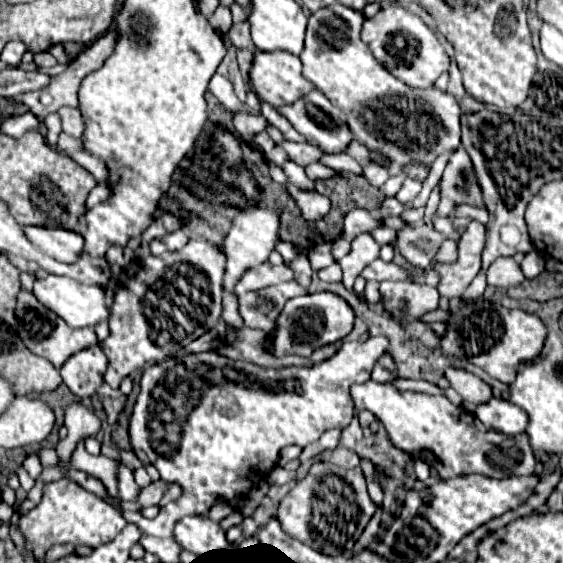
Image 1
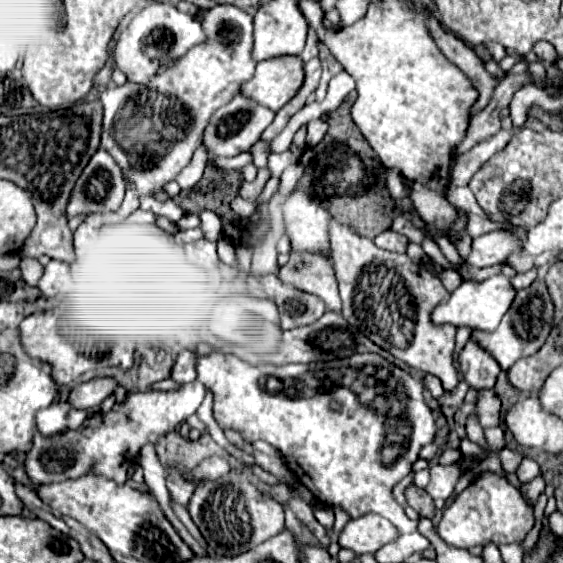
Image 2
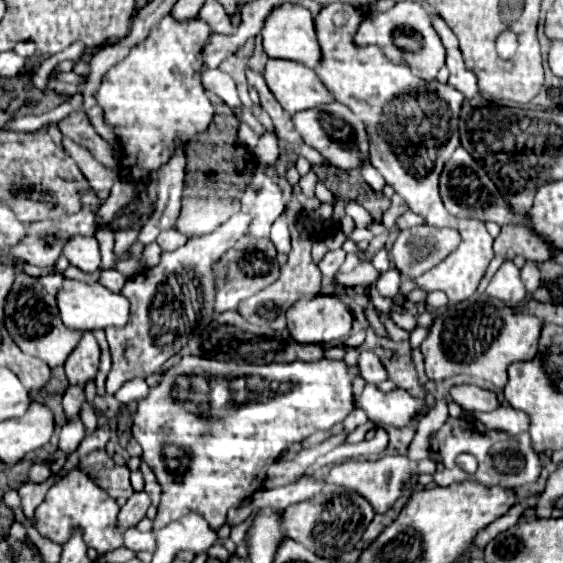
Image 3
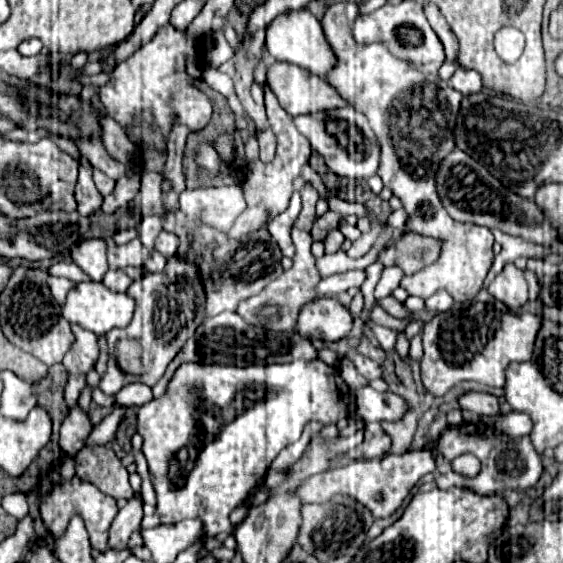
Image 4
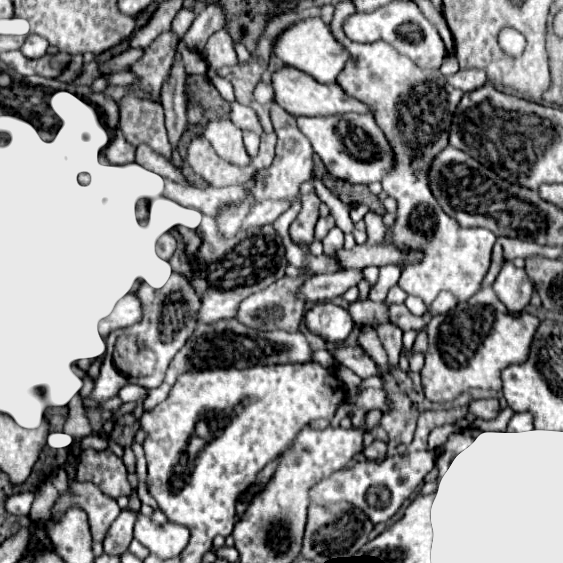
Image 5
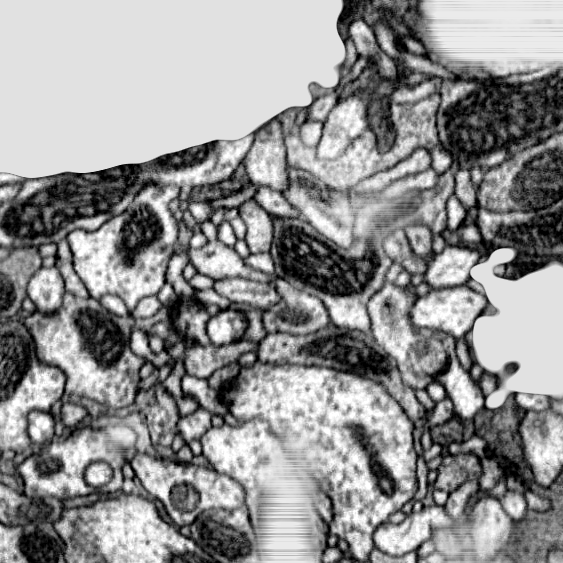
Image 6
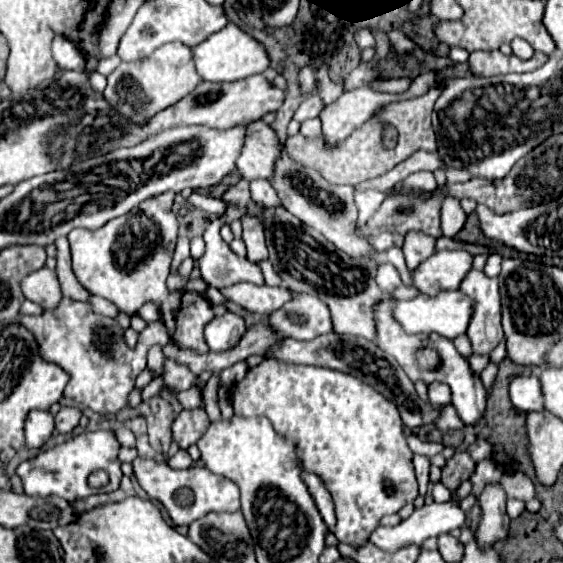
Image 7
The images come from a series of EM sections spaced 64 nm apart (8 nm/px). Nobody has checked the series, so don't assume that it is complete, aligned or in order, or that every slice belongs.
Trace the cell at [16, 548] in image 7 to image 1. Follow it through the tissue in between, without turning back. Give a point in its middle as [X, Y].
[547, 552]

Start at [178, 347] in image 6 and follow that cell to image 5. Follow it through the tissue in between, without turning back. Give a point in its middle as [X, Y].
[350, 356]

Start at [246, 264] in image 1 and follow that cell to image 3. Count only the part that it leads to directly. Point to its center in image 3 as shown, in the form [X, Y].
[263, 199]

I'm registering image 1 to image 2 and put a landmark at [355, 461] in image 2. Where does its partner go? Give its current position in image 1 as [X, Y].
[207, 461]

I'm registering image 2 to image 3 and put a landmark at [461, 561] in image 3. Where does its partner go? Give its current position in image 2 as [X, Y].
[101, 561]

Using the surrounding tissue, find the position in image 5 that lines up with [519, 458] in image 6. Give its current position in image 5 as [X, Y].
[43, 458]

